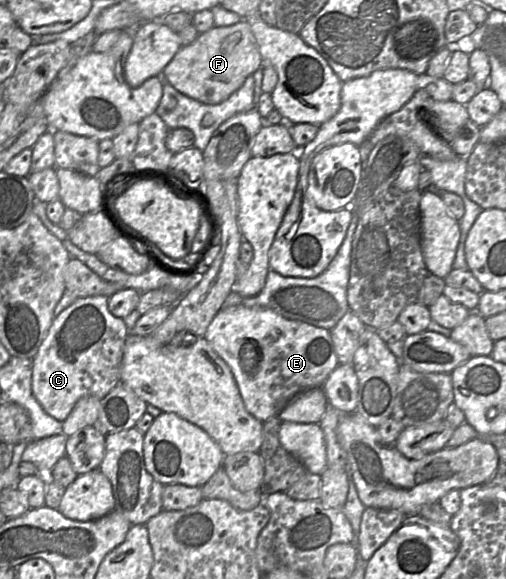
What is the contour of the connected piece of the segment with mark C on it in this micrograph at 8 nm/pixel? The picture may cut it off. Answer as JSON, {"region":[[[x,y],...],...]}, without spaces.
{"region":[[[103,295],[77,298],[72,304],[70,304],[61,313],[54,317],[35,357],[32,359],[32,393],[44,411],[60,422],[63,422],[68,417],[76,402],[83,396],[94,396],[99,399],[103,399],[116,385],[121,383],[120,370],[123,350],[126,338],[130,332],[126,327],[123,318],[116,317],[109,311],[108,298],[109,297]]]}

